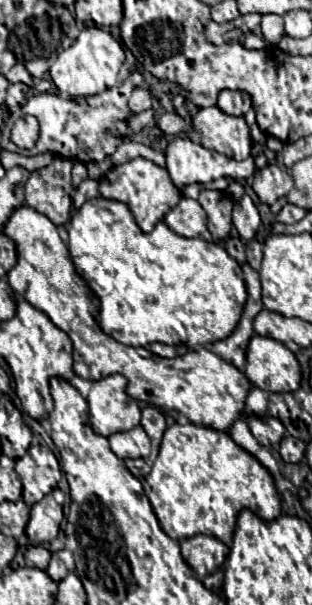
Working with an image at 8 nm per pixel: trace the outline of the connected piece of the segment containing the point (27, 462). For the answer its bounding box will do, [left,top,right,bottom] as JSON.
[16,446,63,507]

